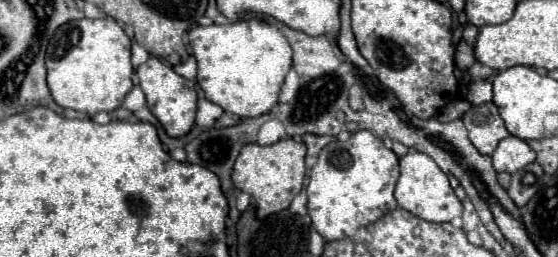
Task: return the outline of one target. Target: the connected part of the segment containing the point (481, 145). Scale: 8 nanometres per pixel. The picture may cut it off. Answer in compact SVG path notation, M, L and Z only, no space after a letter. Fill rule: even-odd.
M493 102L471 106L471 110L463 116L463 124L469 132L469 140L481 154L493 154L497 144L509 136Z

